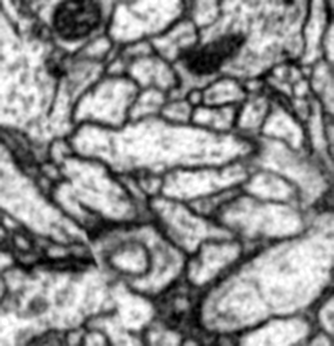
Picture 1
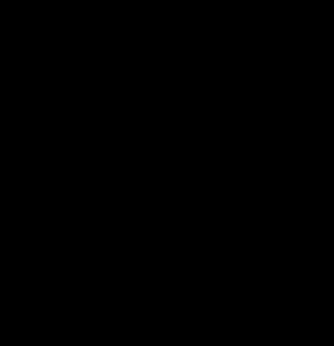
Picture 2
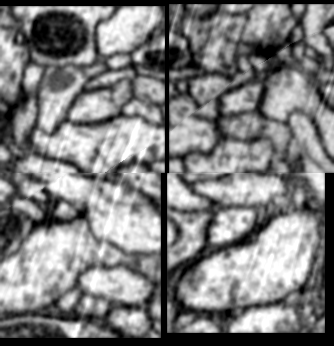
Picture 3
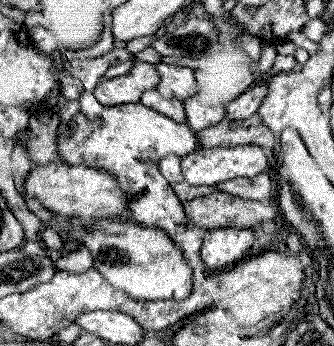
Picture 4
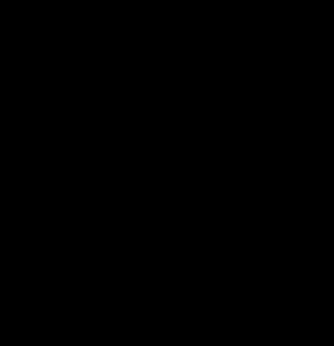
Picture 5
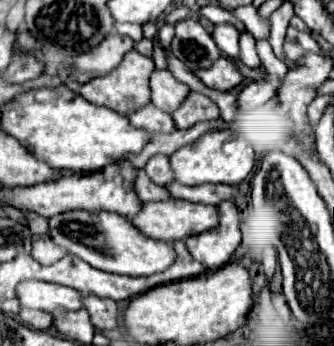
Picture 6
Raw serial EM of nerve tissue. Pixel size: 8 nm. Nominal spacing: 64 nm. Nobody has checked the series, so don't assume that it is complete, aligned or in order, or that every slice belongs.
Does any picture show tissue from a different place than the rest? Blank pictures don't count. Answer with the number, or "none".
none

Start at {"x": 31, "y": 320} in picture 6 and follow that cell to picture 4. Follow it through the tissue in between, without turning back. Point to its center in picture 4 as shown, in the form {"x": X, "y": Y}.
{"x": 88, "y": 345}

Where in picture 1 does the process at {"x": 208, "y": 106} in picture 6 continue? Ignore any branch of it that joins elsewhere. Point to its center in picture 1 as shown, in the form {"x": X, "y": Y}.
{"x": 179, "y": 112}

